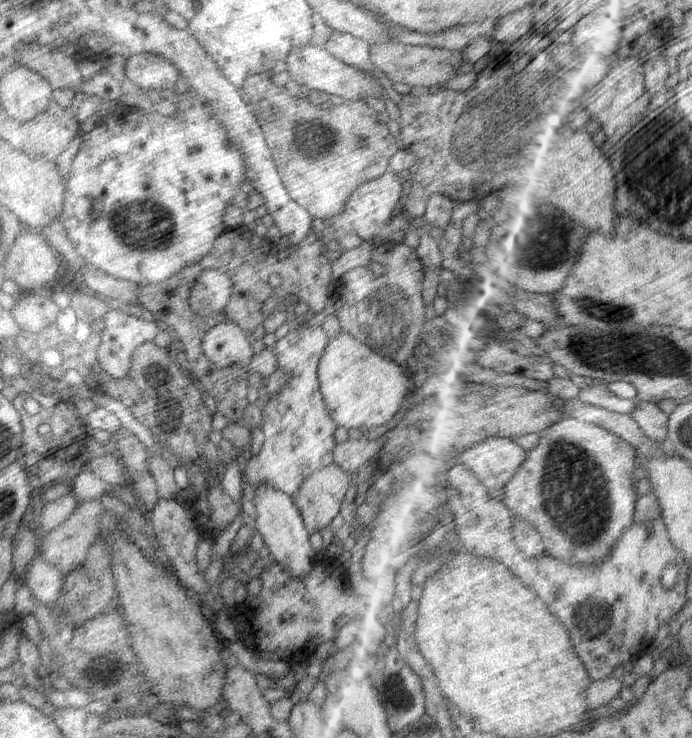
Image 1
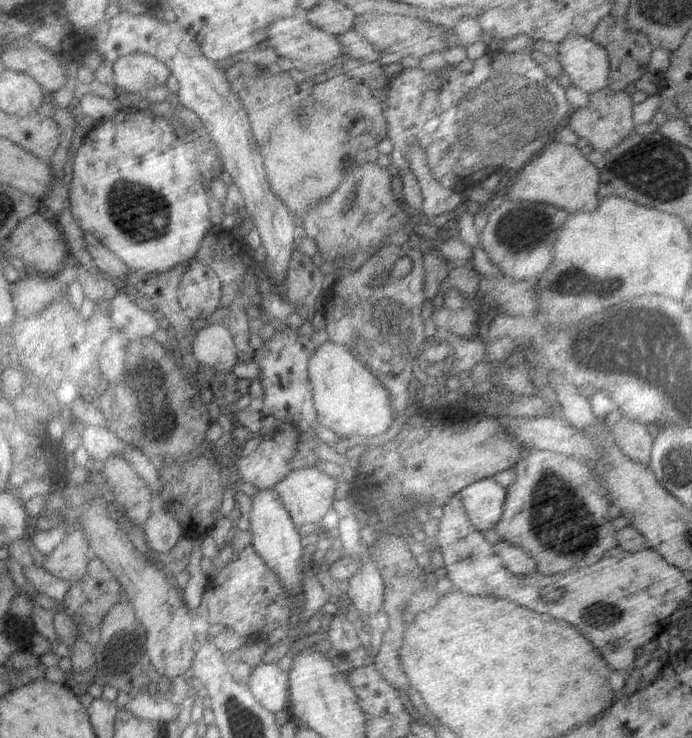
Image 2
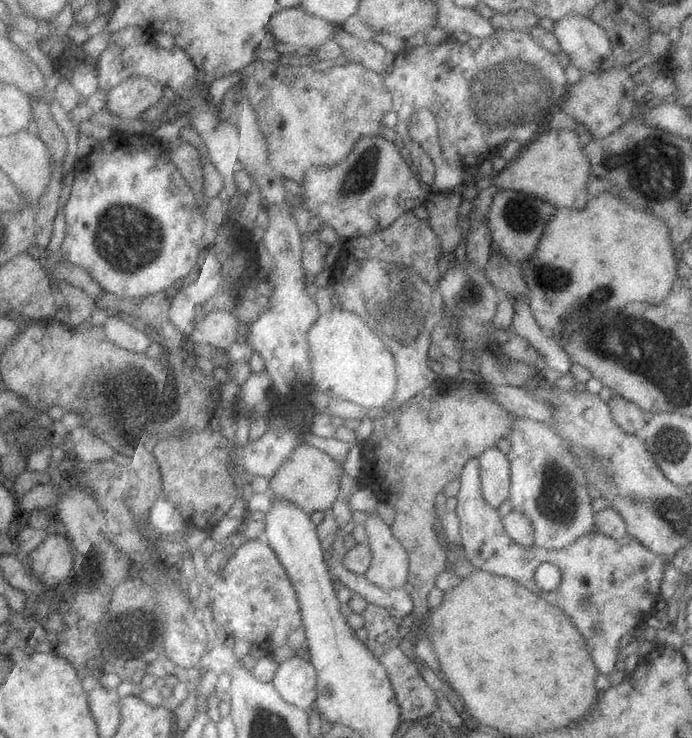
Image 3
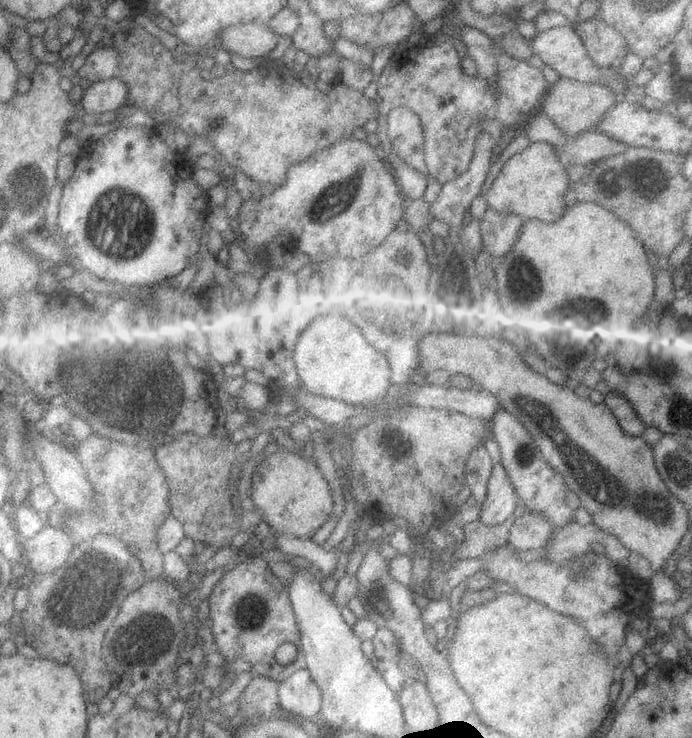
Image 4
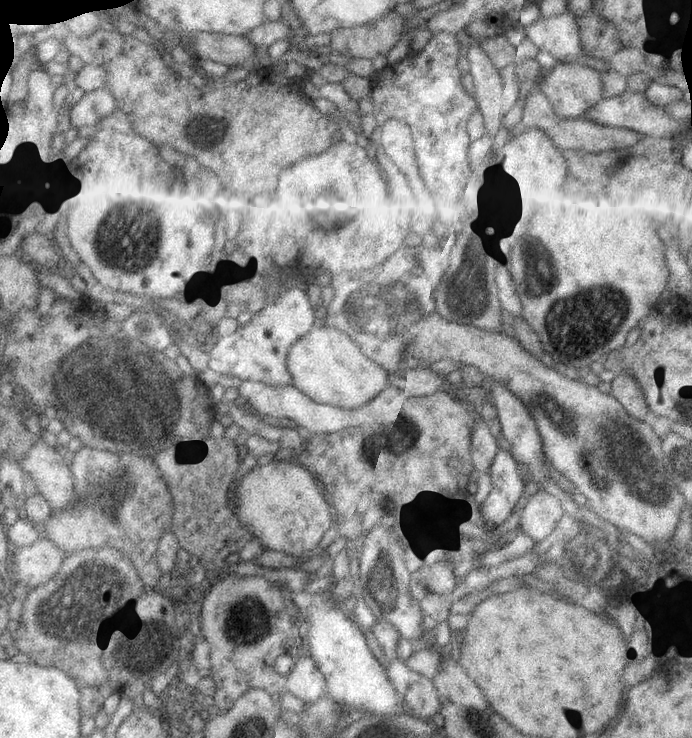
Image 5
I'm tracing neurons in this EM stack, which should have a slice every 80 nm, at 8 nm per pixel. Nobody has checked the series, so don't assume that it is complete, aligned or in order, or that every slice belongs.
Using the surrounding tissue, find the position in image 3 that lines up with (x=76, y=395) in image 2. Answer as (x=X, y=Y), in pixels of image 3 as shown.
(x=67, y=408)

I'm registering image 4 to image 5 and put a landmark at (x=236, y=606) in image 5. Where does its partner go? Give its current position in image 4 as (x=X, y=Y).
(x=237, y=594)

